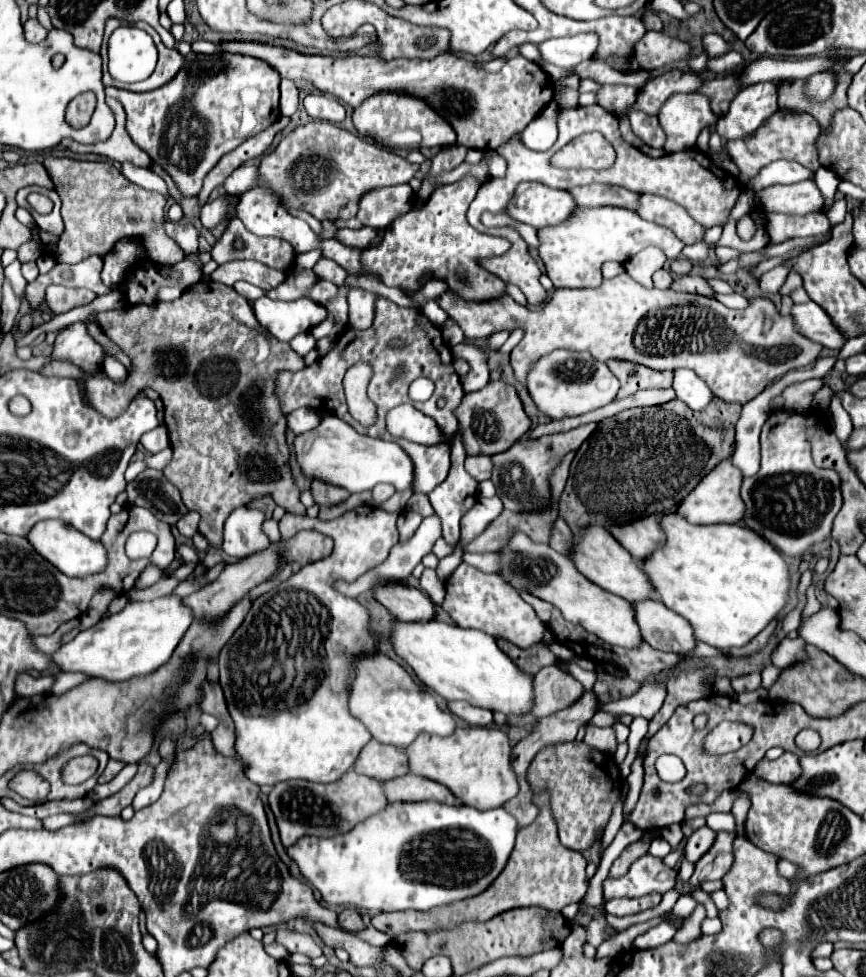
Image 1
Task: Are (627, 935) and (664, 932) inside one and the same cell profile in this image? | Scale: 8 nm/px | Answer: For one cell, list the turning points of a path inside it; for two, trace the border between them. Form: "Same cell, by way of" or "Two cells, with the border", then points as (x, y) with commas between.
Two cells, with the border (632, 949), (633, 939), (637, 935), (646, 933), (649, 929), (657, 927), (659, 923), (664, 921)

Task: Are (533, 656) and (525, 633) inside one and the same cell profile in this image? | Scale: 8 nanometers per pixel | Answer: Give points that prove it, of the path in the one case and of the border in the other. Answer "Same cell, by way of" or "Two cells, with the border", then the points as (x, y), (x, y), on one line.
Two cells, with the border (497, 640), (498, 638), (506, 639), (519, 647), (519, 649), (529, 649), (533, 645), (546, 645), (548, 650), (558, 659), (558, 662)

